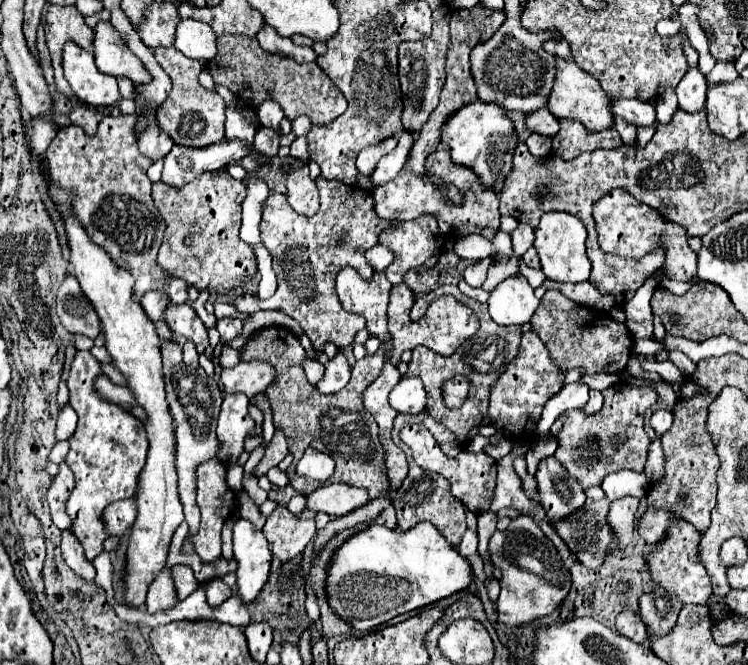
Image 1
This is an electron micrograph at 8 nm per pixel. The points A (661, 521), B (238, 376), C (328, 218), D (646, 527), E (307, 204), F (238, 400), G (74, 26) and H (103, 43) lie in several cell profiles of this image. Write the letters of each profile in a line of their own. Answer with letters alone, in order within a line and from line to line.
A D
B
C
E
F
G
H

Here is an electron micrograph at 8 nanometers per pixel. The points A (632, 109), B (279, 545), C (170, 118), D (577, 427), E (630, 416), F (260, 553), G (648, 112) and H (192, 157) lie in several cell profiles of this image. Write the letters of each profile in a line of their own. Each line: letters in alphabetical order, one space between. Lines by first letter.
A G
B
C
D E
F
H

